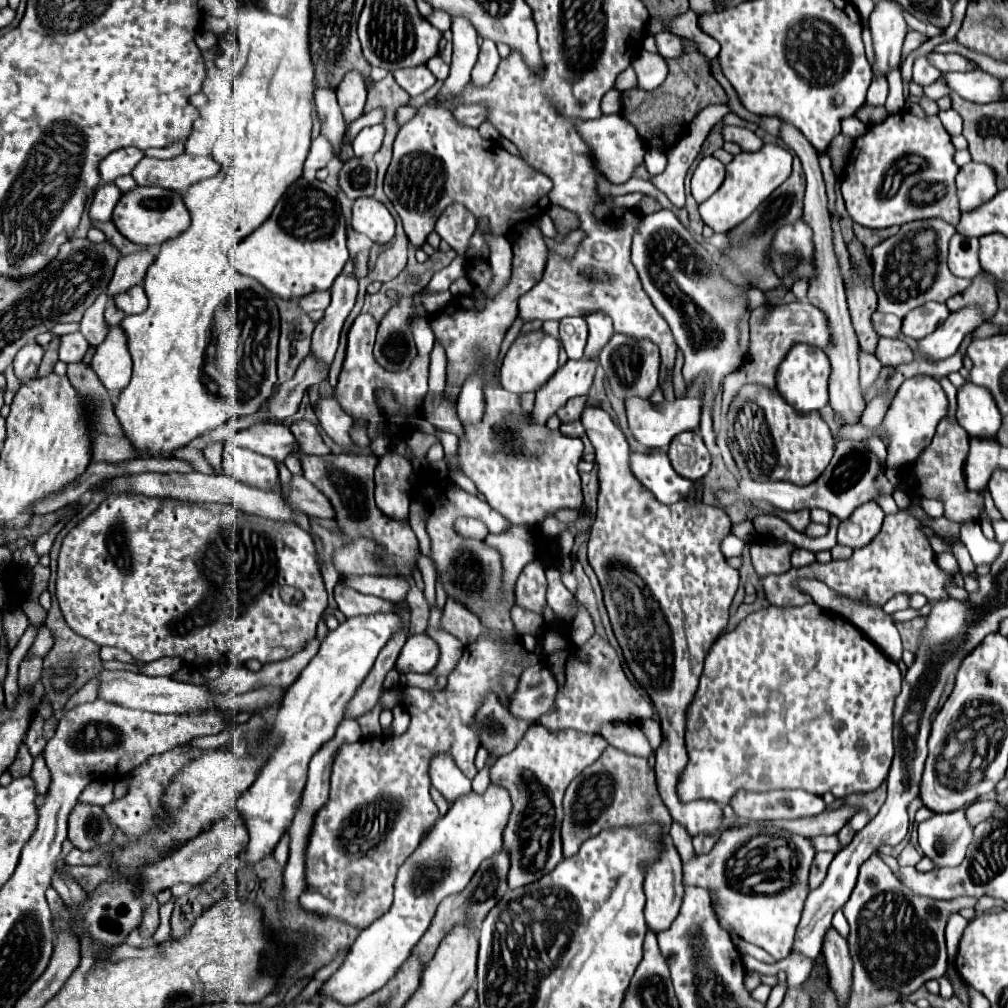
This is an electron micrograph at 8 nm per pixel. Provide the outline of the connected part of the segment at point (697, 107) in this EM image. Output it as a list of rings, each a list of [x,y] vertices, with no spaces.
[[[688,39],[684,43],[686,43],[686,55],[682,55],[678,59],[666,59],[668,77],[658,89],[648,91],[648,93],[630,89],[630,91],[622,93],[622,101],[624,101],[622,117],[628,119],[636,127],[636,131],[642,135],[646,145],[656,147],[656,149],[672,147],[680,137],[680,131],[672,131],[672,129],[688,125],[694,119],[694,115],[698,111],[702,111],[704,107],[708,107],[712,103],[728,101],[728,95],[722,89],[722,85],[710,75],[708,61],[698,51],[698,45],[696,43],[692,45],[692,41],[688,41]]]

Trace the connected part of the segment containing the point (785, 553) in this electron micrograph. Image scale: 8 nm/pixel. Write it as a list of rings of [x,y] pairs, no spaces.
[[[758,539],[754,543],[754,547],[750,547],[750,555],[752,555],[752,563],[756,573],[762,575],[780,575],[786,573],[792,565],[790,565],[790,551],[794,549],[792,543],[786,541],[778,541],[778,547],[758,547]]]

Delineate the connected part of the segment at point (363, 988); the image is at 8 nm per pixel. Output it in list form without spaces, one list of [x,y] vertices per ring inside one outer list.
[[[490,785],[484,795],[470,791],[466,799],[458,799],[458,803],[454,803],[448,813],[436,821],[434,829],[400,867],[390,911],[358,935],[344,965],[324,983],[322,993],[338,999],[340,1003],[356,1003],[382,989],[430,927],[440,901],[462,891],[478,871],[480,863],[502,851],[502,831],[506,827],[510,807],[510,795],[494,785]]]

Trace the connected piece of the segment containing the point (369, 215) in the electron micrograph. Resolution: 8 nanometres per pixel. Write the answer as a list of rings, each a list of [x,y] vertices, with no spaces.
[[[358,197],[354,201],[354,205],[352,205],[352,227],[358,233],[368,235],[374,243],[388,243],[394,237],[394,217],[386,209],[386,205],[374,197]]]

